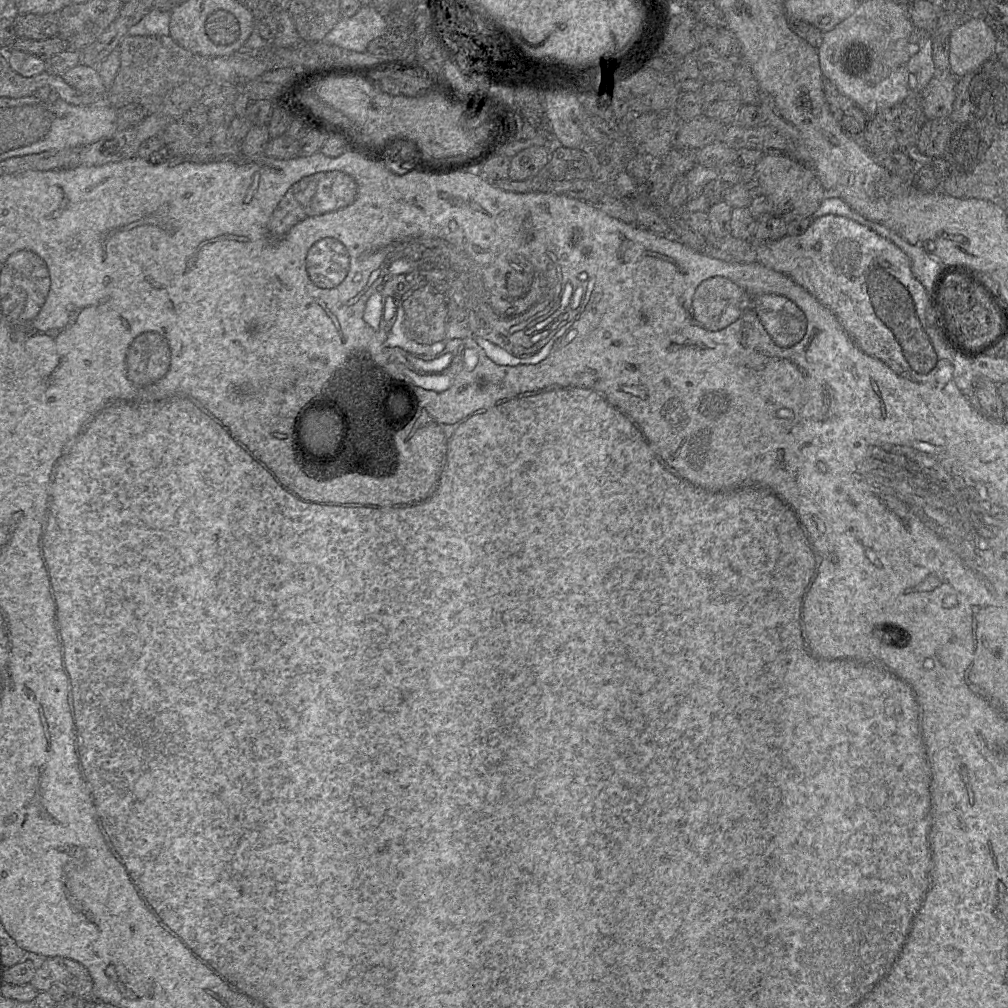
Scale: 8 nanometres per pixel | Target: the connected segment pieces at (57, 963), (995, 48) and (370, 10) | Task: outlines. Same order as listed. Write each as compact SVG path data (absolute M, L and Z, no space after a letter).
M53 956L41 958L39 965L46 965L53 977L53 983L61 986L69 995L86 1001L93 1000L94 986L88 970L75 960Z
M970 16L949 32L949 71L960 78L997 55L1000 49L992 27L980 16Z
M361 5L351 17L341 17L322 42L364 52L368 43L386 34L388 20L371 5Z

